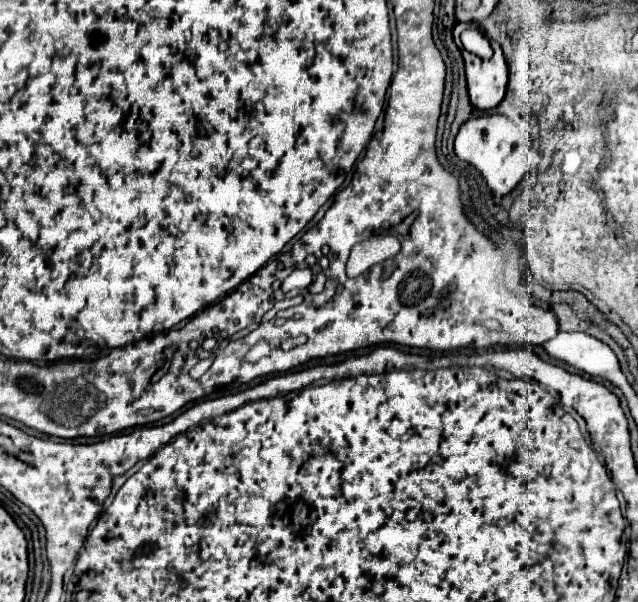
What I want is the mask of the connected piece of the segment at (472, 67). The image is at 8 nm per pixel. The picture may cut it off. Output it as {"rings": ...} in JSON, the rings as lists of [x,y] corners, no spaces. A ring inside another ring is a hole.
{"rings":[[[493,46],[495,54],[491,60],[479,60],[477,56],[463,50],[465,60],[465,72],[467,72],[467,88],[473,108],[477,110],[491,110],[495,108],[507,88],[507,68],[505,68],[505,56],[501,52],[501,46]]]}

